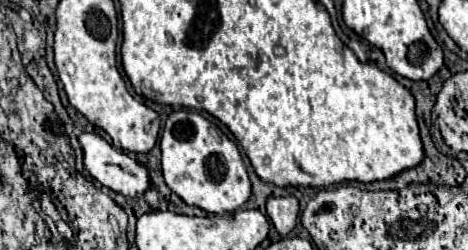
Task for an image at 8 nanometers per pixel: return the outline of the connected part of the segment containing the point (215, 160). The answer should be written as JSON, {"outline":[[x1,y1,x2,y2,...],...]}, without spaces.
{"outline":[[179,110,179,112,169,114,163,126,163,134,161,134,161,154,163,154,161,166,163,166,165,184,189,206,197,206,209,214,223,214,223,212,237,210,251,196,251,182,247,178,247,170,241,160,239,148,199,112]]}

